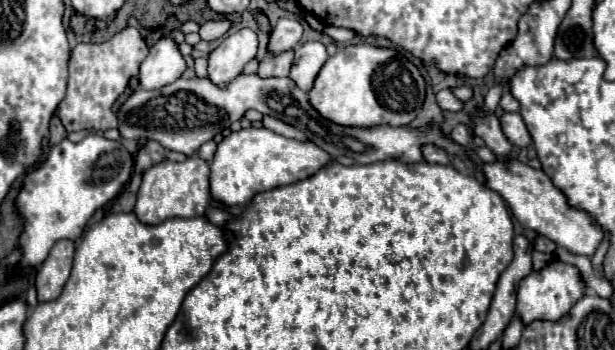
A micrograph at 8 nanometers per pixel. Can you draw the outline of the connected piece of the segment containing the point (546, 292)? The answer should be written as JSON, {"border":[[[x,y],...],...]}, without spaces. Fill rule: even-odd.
{"border":[[[552,261],[544,269],[532,271],[520,281],[520,287],[516,291],[516,313],[522,317],[524,323],[530,323],[534,319],[556,321],[570,311],[570,307],[584,295],[584,291],[586,291],[586,285],[580,279],[580,273],[574,265]]]}

